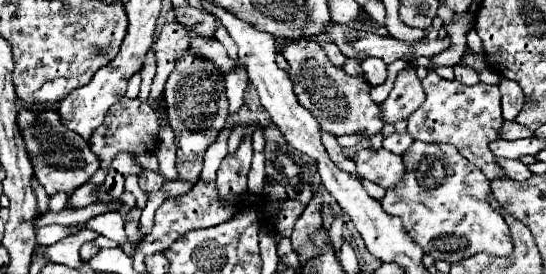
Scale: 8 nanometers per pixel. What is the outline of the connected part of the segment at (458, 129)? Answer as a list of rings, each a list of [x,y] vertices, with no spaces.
[[[435,71],[423,79],[425,101],[423,105],[409,115],[407,131],[413,139],[425,143],[451,143],[459,149],[459,153],[477,165],[487,179],[503,177],[501,167],[495,163],[495,157],[489,149],[489,141],[497,139],[499,129],[503,125],[501,117],[501,103],[499,103],[499,87],[495,85],[463,85],[459,81],[445,81]]]

